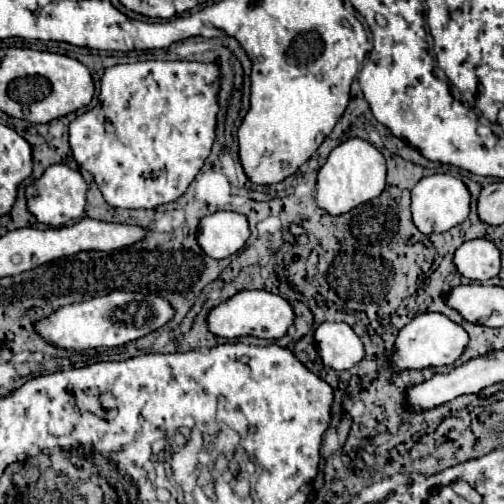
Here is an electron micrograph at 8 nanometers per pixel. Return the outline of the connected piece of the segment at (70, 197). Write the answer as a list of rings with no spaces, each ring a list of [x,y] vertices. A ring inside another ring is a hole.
[[[50,165],[46,173],[28,187],[28,209],[40,223],[46,223],[50,227],[64,227],[66,223],[80,219],[80,215],[84,213],[86,189],[88,185],[78,171],[72,171],[66,165]]]

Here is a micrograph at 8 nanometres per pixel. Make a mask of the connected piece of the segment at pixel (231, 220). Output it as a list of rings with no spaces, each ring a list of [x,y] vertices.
[[[216,211],[206,215],[198,227],[198,243],[202,251],[214,259],[224,259],[238,253],[248,237],[248,219],[236,211]]]

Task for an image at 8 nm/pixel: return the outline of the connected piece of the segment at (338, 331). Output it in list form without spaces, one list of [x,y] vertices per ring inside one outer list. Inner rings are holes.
[[[322,323],[316,329],[318,353],[324,365],[342,371],[362,361],[364,343],[348,323]]]

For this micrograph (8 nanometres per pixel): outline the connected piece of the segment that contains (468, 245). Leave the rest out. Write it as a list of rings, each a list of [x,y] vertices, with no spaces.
[[[472,239],[458,247],[454,263],[464,277],[486,281],[500,273],[500,251],[488,239]]]

